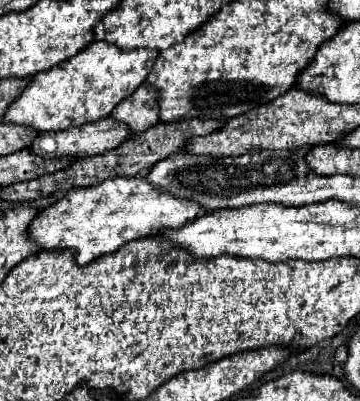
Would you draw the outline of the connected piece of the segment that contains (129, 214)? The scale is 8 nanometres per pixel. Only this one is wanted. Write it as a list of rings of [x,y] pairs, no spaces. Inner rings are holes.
[[[115,177],[87,189],[75,187],[67,191],[63,199],[37,213],[27,233],[29,239],[41,249],[69,249],[75,253],[75,261],[79,265],[87,265],[97,255],[117,251],[127,241],[149,237],[155,229],[177,229],[183,221],[201,217],[201,213],[207,211],[191,201],[155,191],[141,177]]]

